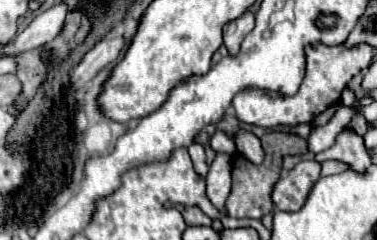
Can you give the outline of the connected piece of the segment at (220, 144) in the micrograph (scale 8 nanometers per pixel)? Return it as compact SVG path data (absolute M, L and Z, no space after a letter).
M220 130L210 138L210 146L212 146L214 152L226 152L226 154L234 154L236 152L234 140L228 134L220 132Z

